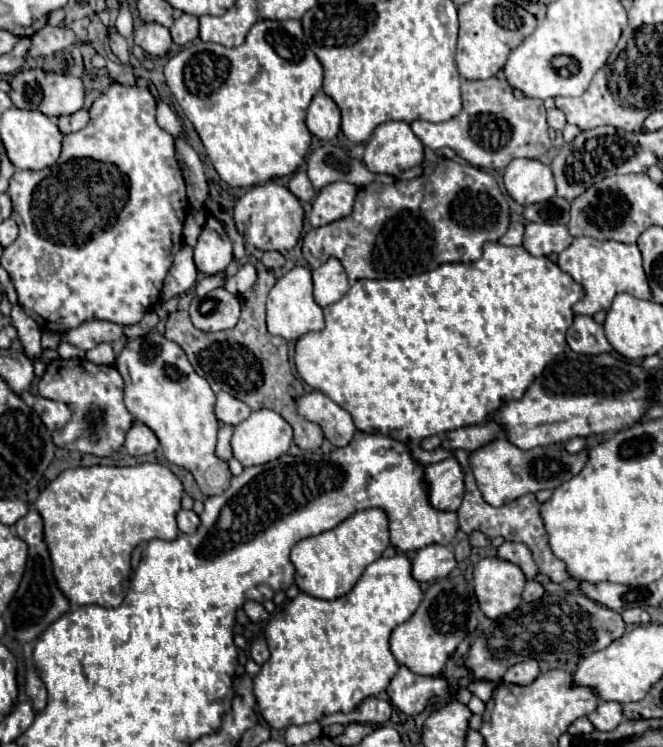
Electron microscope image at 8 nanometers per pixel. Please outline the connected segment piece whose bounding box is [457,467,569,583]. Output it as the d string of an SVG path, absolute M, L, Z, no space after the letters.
M469 467L463 469L463 471L465 471L465 495L463 495L461 507L457 509L459 529L469 535L469 533L477 531L477 527L499 527L499 535L503 535L507 541L521 541L531 549L541 573L545 573L553 583L565 581L569 577L567 571L565 571L565 563L559 561L549 549L547 533L545 533L545 527L543 527L543 519L539 515L539 501L535 499L535 493L527 493L525 497L517 497L517 501L511 501L509 505L491 507L489 503L483 501L481 493L479 493L479 489L475 485L475 477L469 471Z

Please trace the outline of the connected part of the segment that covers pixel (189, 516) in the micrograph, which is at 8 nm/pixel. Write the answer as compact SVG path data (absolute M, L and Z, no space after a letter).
M181 509L181 511L177 513L177 527L179 527L181 533L191 535L191 533L197 531L197 525L199 525L199 517L197 517L193 511Z

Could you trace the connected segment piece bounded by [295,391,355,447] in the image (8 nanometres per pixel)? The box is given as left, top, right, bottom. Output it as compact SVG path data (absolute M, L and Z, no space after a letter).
M307 391L295 397L295 407L301 417L317 423L323 429L325 439L329 439L331 445L345 447L353 439L355 425L351 415L321 391Z

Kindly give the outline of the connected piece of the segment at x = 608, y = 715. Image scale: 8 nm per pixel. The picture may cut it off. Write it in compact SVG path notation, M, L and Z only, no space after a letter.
M599 701L597 709L589 713L589 721L597 731L609 731L615 729L623 719L623 711L619 703L609 703L609 701Z

